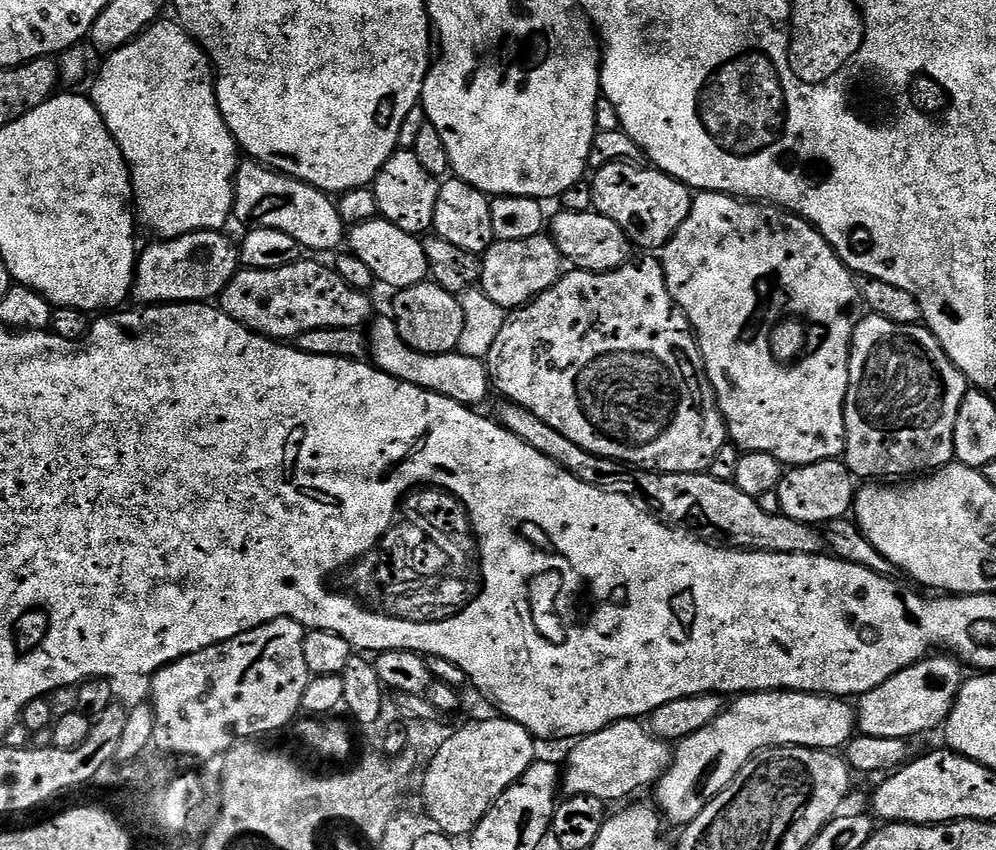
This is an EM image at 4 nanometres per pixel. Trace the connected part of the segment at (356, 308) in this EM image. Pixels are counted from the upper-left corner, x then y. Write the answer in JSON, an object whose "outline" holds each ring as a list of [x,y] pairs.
{"outline":[[[301,258],[295,264],[282,266],[278,270],[254,270],[244,268],[237,271],[236,277],[224,288],[218,297],[218,307],[230,318],[240,324],[267,336],[277,342],[292,342],[306,330],[323,328],[358,328],[363,329],[373,319],[372,304],[368,292],[352,288],[336,272],[335,267],[319,264],[319,259]]]}

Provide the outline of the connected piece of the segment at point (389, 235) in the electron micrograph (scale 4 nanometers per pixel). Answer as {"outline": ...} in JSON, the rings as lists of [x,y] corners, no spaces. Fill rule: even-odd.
{"outline":[[[383,218],[351,225],[346,232],[346,248],[351,255],[362,258],[373,281],[381,280],[391,290],[418,286],[429,279],[424,240],[406,234],[406,230],[398,230],[398,226]]]}

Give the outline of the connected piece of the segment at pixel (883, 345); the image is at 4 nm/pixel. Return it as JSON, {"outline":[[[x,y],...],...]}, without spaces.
{"outline":[[[864,314],[856,320],[848,353],[848,389],[844,399],[843,461],[853,477],[876,482],[881,478],[912,478],[953,463],[954,426],[962,398],[970,390],[967,378],[942,350],[927,326],[899,324],[881,316]]]}

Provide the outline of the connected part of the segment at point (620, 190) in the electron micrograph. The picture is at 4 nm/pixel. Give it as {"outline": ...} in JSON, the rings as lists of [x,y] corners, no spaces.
{"outline":[[[607,164],[591,173],[590,183],[593,209],[618,222],[637,249],[663,249],[674,238],[678,226],[686,222],[686,214],[690,214],[693,189],[658,168]]]}

